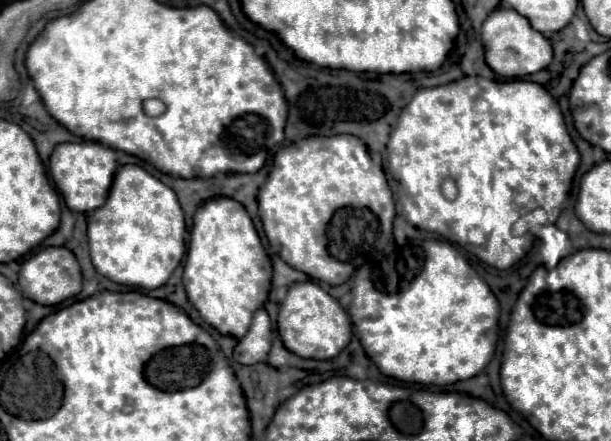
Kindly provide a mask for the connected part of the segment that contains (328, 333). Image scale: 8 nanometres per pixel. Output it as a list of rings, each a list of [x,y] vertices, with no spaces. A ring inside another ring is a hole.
[[[305,281],[289,287],[285,301],[279,307],[277,329],[283,339],[283,345],[299,357],[305,359],[333,359],[337,357],[351,341],[351,319],[345,309],[325,293],[317,283]]]

